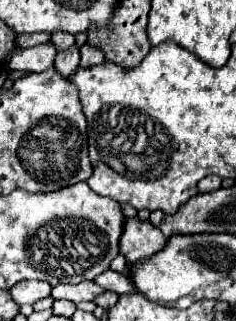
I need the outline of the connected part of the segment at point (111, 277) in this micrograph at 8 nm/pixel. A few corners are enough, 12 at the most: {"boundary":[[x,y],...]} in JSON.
{"boundary":[[105,271],[97,285],[117,295],[133,293],[135,285],[125,273]]}

